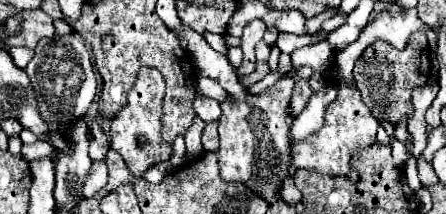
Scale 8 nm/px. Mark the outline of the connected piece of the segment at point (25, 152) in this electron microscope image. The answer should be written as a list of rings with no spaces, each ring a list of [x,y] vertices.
[[[36,140],[34,144],[22,144],[22,152],[20,152],[26,160],[36,160],[42,156],[50,156],[50,146],[46,146],[46,142]]]

